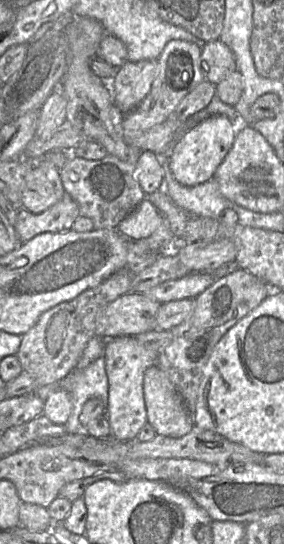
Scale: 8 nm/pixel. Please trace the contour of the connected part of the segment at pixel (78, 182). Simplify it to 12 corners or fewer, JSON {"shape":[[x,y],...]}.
{"shape":[[71,156],[65,191],[94,229],[117,229],[146,198],[130,159]]}

